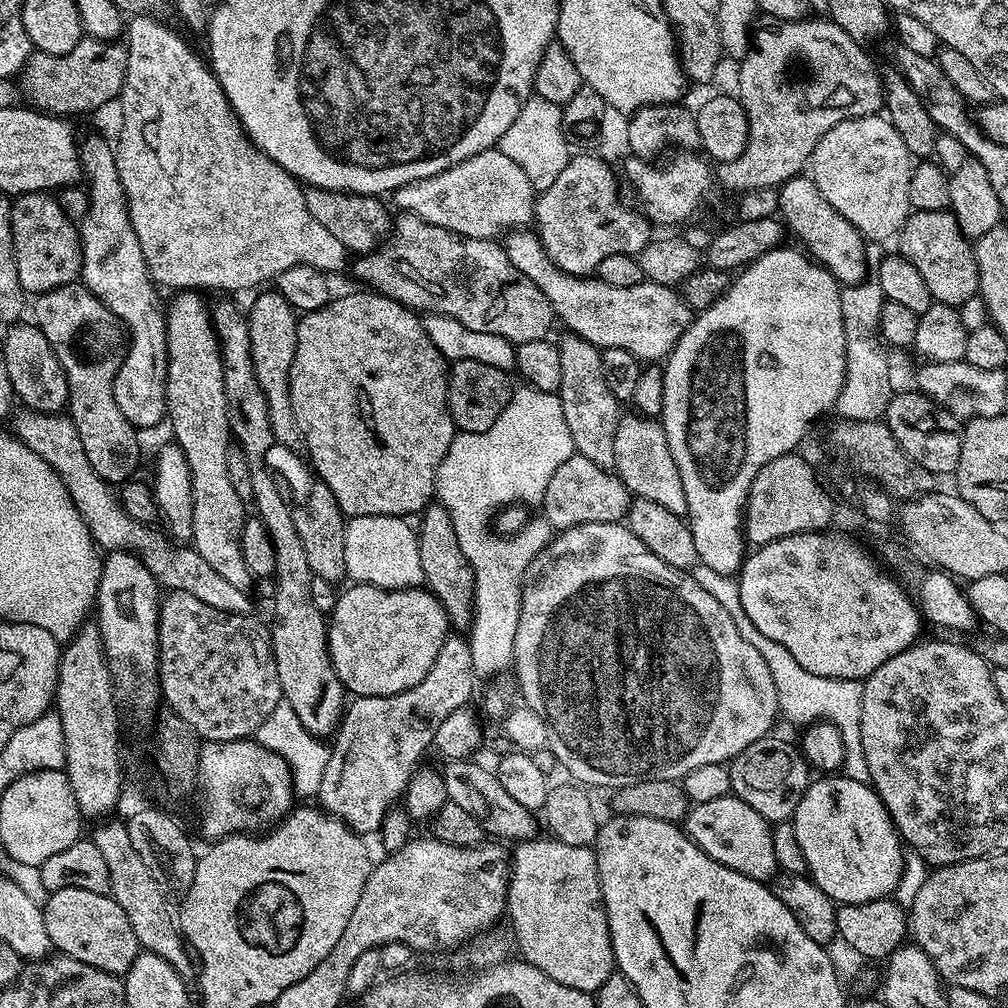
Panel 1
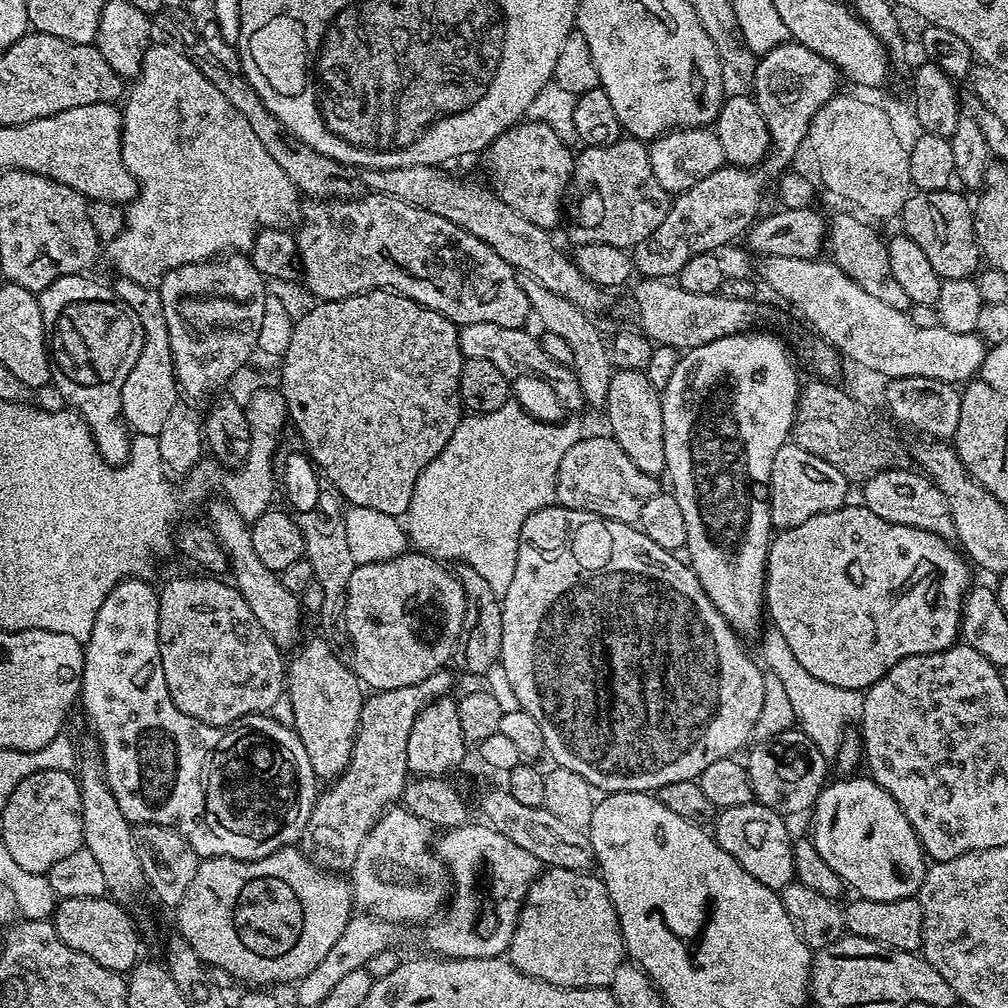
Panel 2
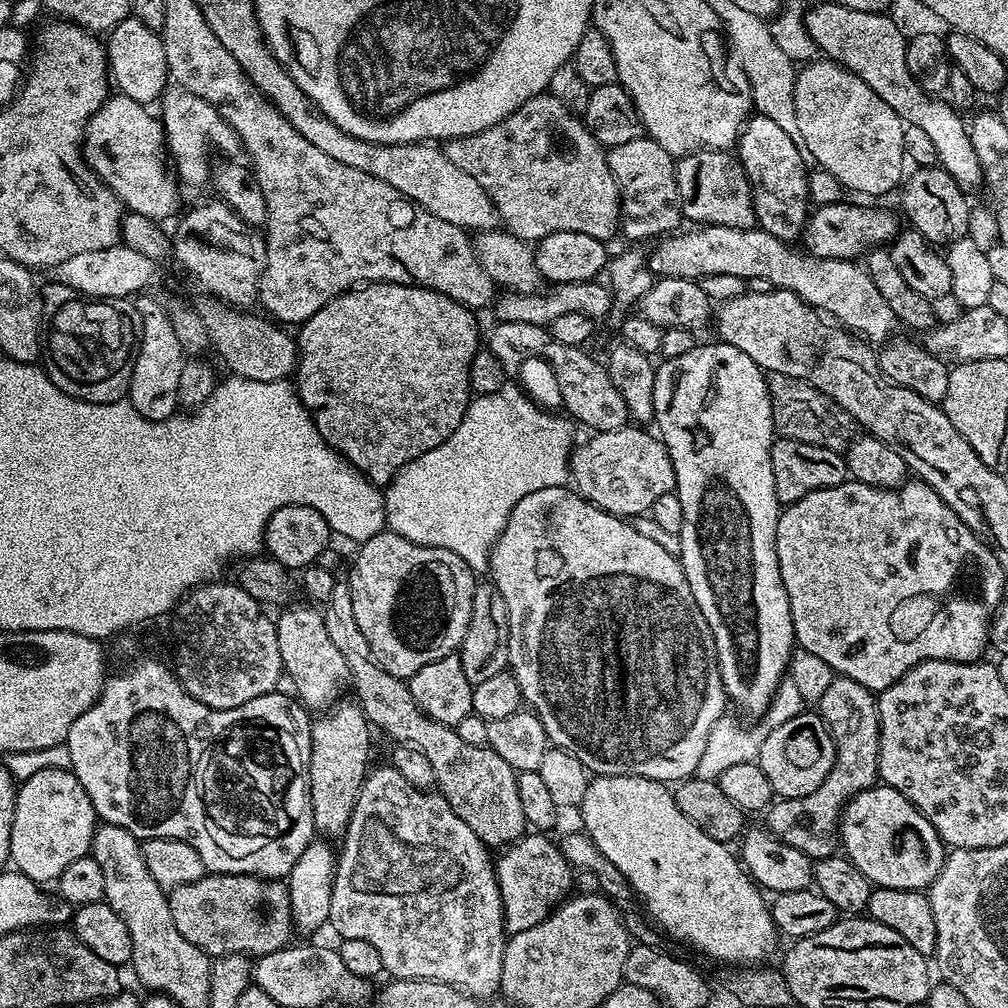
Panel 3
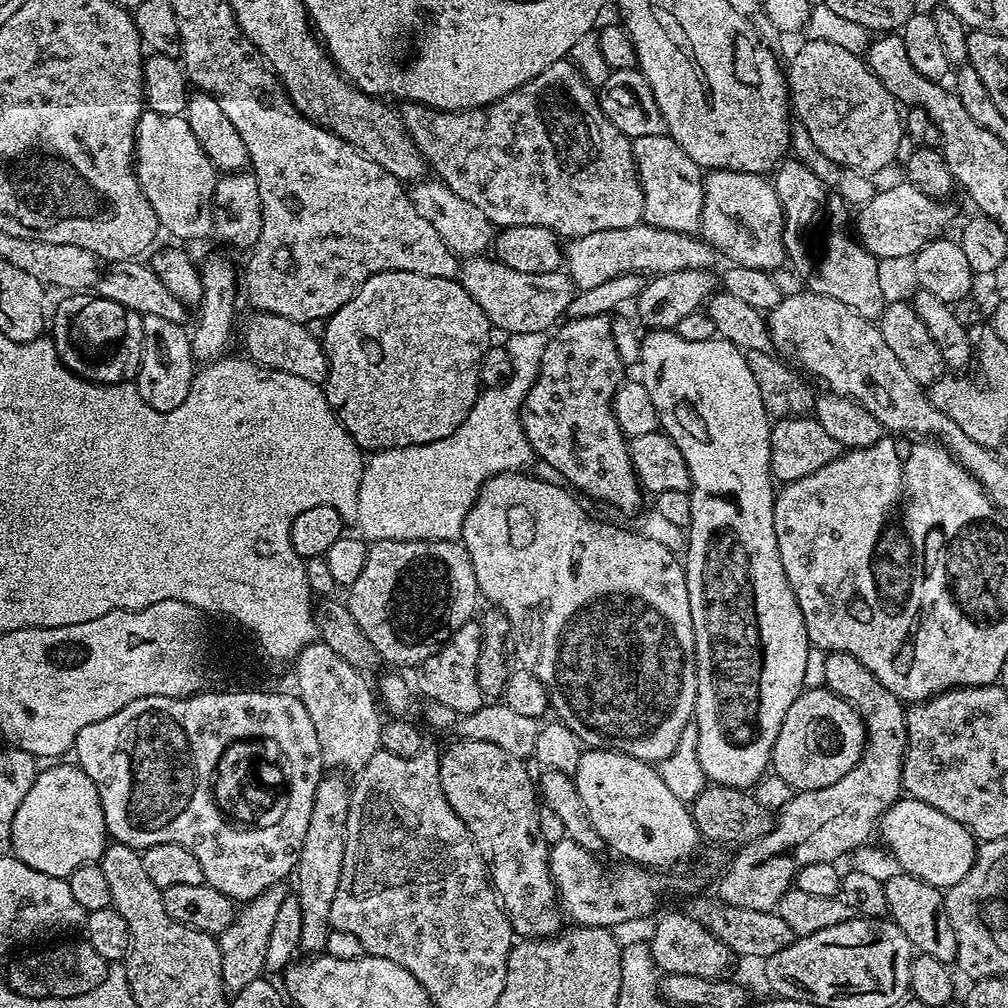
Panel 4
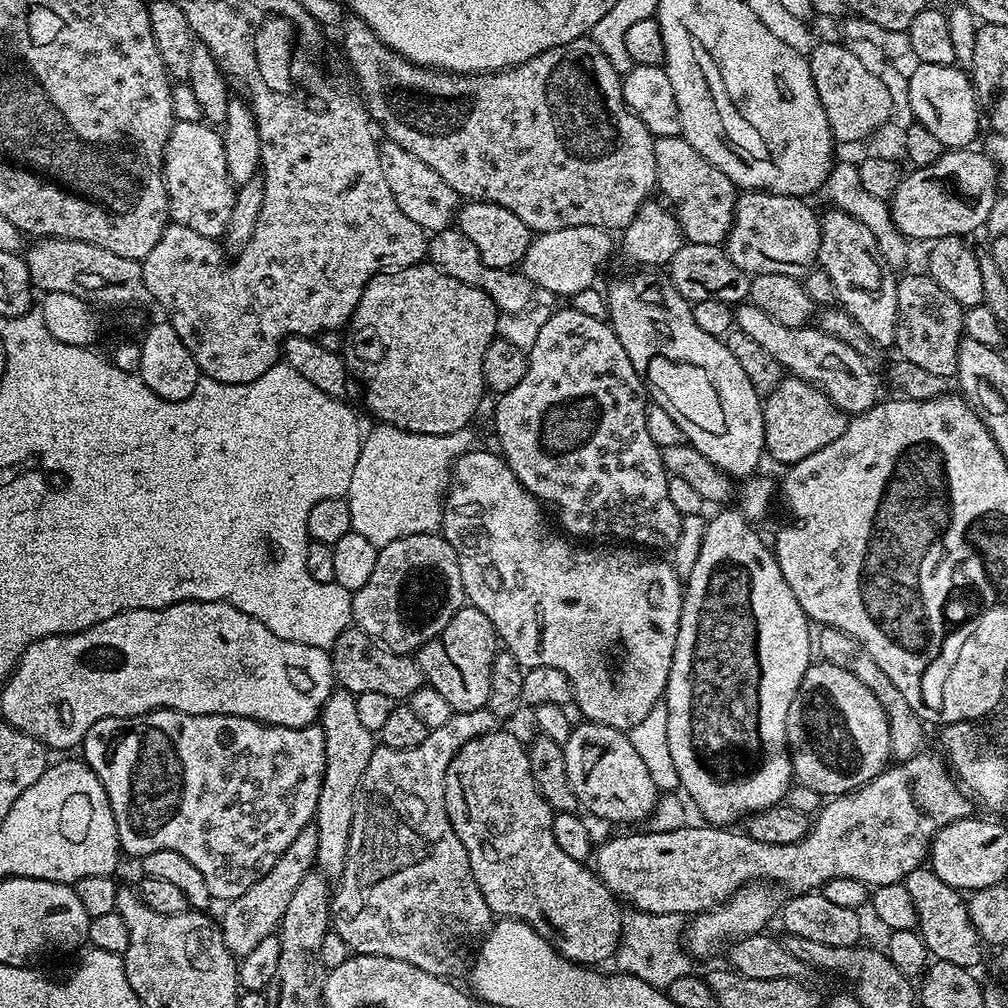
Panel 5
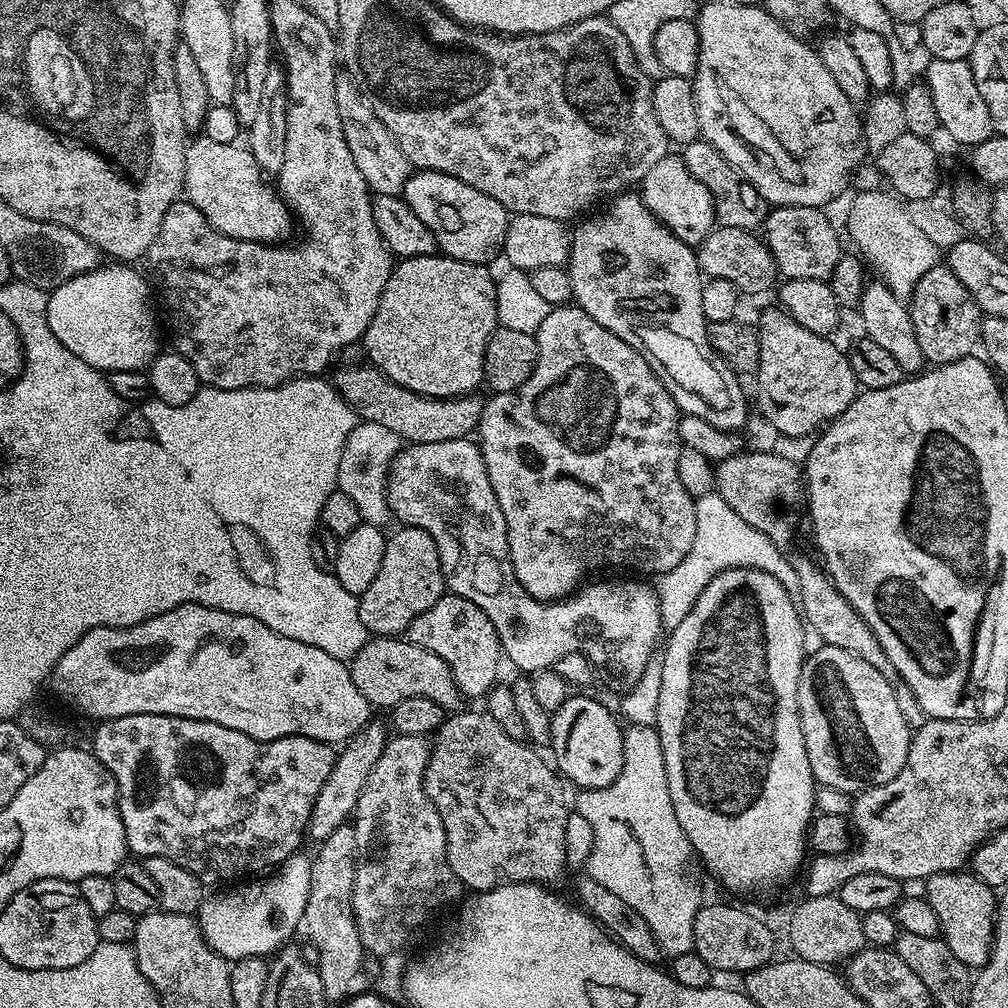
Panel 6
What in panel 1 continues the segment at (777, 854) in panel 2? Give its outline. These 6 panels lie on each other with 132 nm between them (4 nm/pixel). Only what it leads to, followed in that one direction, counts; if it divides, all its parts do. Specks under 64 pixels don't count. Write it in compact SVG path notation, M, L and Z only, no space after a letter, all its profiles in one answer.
M729 794L722 798L710 798L710 802L692 804L682 821L682 827L700 849L714 858L714 862L722 862L722 866L761 882L771 881L777 875L773 825L762 818L754 806L746 806L746 802L738 797Z

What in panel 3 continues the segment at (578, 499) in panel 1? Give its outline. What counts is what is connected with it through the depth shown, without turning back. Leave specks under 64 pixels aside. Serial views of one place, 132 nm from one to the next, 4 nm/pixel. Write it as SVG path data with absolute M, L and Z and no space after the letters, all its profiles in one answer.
M625 426L609 432L597 432L589 435L589 440L571 453L571 483L589 504L597 504L612 516L636 518L632 516L640 516L643 512L645 515L657 498L675 489L674 462L668 448L659 435L652 433L651 436L643 430L640 426Z

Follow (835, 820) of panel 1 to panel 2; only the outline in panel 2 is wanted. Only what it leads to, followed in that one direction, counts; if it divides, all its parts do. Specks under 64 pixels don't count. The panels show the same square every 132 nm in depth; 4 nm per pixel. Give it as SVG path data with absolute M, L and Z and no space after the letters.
M871 778L836 779L840 780L825 783L814 805L816 821L810 836L818 854L857 897L878 902L915 897L924 881L926 853L898 802Z

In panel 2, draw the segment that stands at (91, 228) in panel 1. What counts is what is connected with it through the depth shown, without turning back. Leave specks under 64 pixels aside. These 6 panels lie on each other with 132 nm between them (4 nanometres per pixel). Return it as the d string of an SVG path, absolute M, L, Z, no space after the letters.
M117 279L114 287L126 306L138 314L144 331L142 354L138 354L138 362L134 362L134 370L126 377L122 385L121 416L133 433L142 436L160 437L162 426L166 426L166 418L170 410L178 402L178 385L176 383L176 366L172 357L170 334L166 328L166 314L162 310L162 298L156 288L147 288L133 280Z

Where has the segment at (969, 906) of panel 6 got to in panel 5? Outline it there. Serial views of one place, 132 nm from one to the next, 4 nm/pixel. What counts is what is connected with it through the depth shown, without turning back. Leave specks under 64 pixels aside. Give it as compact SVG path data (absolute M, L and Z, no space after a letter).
M928 866L916 868L903 883L906 890L910 890L910 898L914 898L914 908L918 910L916 927L929 953L935 959L954 962L954 966L975 969L986 948L970 918L965 897L957 889L942 882L942 878L938 878Z

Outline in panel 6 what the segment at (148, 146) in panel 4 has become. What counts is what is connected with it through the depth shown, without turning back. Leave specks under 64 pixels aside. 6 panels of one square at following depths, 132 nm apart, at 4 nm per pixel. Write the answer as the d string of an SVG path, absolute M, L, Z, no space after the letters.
M202 134L197 135L196 141L191 141L188 144L188 149L186 150L186 174L184 175L184 190L183 195L186 197L187 201L192 203L195 208L201 211L202 215L205 216L208 225L214 228L216 231L220 231L226 236L233 236L236 240L241 241L252 241L258 244L268 244L268 245L279 245L281 242L287 241L286 238L292 232L292 216L293 213L290 211L288 213L288 208L284 203L286 203L285 197L281 195L279 191L276 192L271 188L270 185L266 184L262 179L264 179L263 173L260 171L260 167L254 158L252 153L248 151L247 147L241 146L239 148L239 143L233 142L230 144L223 144L222 142L210 142L210 138L206 138Z

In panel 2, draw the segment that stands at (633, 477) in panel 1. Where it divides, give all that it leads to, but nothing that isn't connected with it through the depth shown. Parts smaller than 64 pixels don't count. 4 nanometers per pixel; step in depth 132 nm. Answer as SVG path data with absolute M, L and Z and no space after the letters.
M618 370L613 373L610 390L607 392L605 404L608 411L611 435L626 451L627 456L643 472L658 476L665 471L665 427L662 425L661 391L648 378L647 371Z

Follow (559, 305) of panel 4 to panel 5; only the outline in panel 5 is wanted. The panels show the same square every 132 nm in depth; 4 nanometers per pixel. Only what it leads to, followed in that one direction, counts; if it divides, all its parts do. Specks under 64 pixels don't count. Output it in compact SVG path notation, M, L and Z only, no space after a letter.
M449 226L431 233L426 240L426 256L437 268L450 274L450 278L458 278L458 282L466 282L486 293L501 313L523 312L533 303L534 286L524 277L523 271L486 266L474 244L460 232L459 227Z

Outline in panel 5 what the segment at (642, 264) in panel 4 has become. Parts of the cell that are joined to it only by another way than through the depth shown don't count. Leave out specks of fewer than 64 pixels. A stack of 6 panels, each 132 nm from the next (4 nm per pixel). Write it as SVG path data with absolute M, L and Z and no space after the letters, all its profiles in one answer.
M574 226L533 235L522 261L524 277L537 289L545 288L556 296L571 298L597 283L596 270L612 248L608 236L611 235L598 226Z

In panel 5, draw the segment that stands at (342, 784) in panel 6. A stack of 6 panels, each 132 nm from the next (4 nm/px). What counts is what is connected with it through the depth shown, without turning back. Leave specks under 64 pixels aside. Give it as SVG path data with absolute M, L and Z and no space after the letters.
M315 827L303 828L298 838L294 838L294 842L286 846L282 858L278 858L274 866L270 866L261 880L254 882L254 886L250 886L246 894L223 905L224 917L219 917L218 923L222 938L233 956L243 958L250 954L250 950L256 949L262 938L273 935L279 929L282 914L286 914L286 905L290 903L294 890L298 890L298 882L302 882L302 878L306 878L306 874L316 868L317 854L318 834Z

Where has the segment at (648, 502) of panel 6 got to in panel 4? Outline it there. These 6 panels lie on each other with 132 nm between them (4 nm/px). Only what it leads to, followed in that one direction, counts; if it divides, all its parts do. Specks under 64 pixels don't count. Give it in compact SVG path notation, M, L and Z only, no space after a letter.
M595 316L579 321L580 336L572 336L571 323L563 324L551 333L546 350L542 354L536 384L524 400L520 413L524 433L533 453L539 459L541 456L561 476L561 481L569 480L564 482L573 489L581 488L586 495L593 496L596 500L605 500L610 507L617 508L620 512L636 512L640 508L640 496L642 497L640 479L632 468L628 440L620 429L613 408L616 390L622 383L622 363L617 347L614 346L614 338L611 337L611 319L608 316Z

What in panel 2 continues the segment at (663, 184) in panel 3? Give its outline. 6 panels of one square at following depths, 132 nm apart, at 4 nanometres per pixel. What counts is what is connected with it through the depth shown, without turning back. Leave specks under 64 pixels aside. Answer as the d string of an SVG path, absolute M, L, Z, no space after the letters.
M622 138L613 144L585 147L584 153L576 156L574 173L575 187L580 187L580 228L576 232L577 241L585 244L609 244L629 250L638 242L650 238L658 226L662 226L662 218L666 218L670 207L670 193L658 182L650 164L648 144L635 138Z

